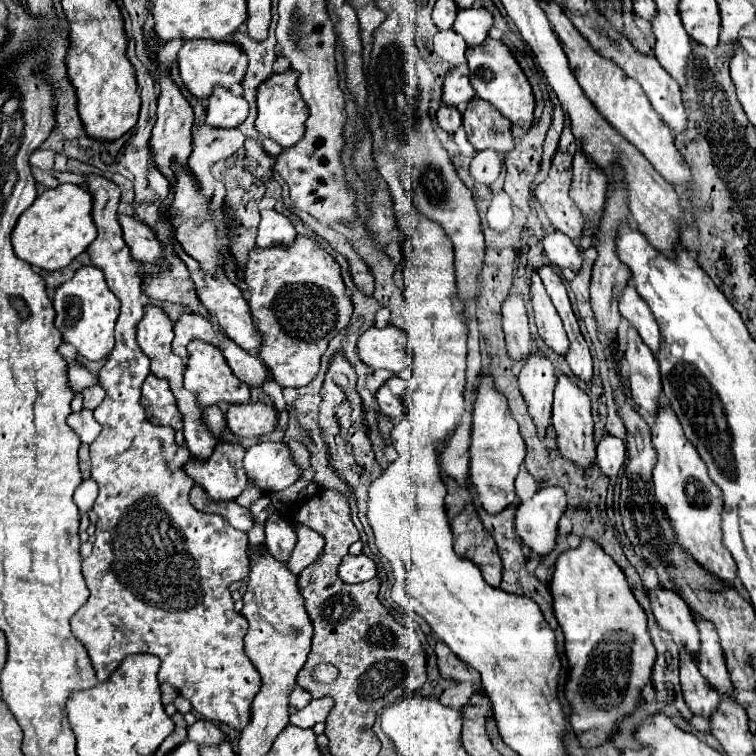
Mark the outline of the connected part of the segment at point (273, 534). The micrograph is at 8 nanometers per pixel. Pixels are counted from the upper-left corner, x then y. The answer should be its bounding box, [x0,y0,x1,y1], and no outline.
[264,512,296,562]

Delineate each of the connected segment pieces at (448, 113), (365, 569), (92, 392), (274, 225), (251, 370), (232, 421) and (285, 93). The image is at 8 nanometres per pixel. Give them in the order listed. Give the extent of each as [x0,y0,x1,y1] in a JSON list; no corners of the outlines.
[[436,104,462,134],[338,554,376,584],[82,384,106,410],[256,210,296,248],[218,336,268,388],[226,402,278,438],[256,70,308,148]]

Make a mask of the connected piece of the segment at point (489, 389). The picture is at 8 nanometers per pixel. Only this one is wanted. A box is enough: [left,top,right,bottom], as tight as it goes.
[470,378,526,514]

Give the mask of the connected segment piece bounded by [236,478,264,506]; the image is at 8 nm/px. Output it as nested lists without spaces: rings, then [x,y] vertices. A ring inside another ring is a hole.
[[[248,478],[248,490],[244,490],[244,494],[236,500],[240,506],[250,506],[250,504],[254,504],[258,498],[262,498],[264,496],[264,492],[260,492],[260,488]]]

